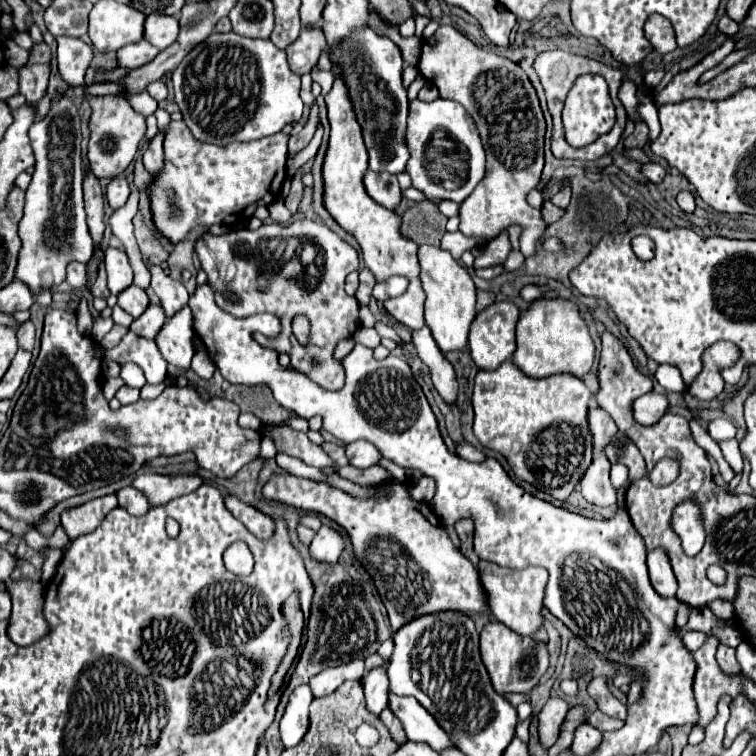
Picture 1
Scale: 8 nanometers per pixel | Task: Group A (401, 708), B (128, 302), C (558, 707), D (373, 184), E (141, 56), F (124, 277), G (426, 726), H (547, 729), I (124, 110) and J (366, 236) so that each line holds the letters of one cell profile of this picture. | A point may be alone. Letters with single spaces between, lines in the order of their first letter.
A G
B
C H
D
E
F
I
J

